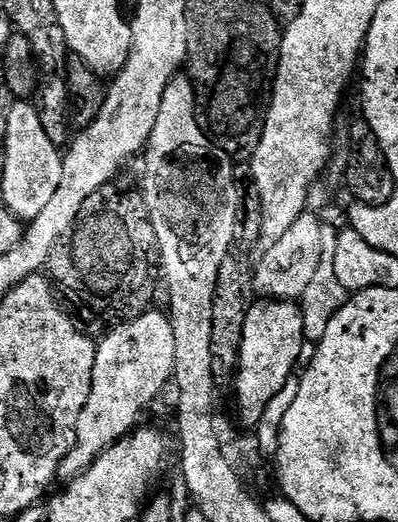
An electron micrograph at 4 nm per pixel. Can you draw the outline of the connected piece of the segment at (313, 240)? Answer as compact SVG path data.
M303 212L297 223L285 231L284 237L277 239L277 243L273 243L273 247L262 254L263 259L255 271L255 277L253 273L253 289L259 292L260 298L285 301L302 298L305 287L309 287L313 275L317 275L317 267L325 248L323 229L315 217L318 216L314 212Z

